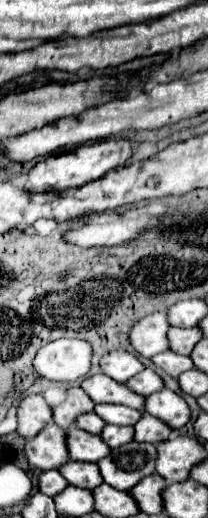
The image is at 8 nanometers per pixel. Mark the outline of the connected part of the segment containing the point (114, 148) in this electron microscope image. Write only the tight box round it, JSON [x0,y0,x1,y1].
[24,141,132,193]

